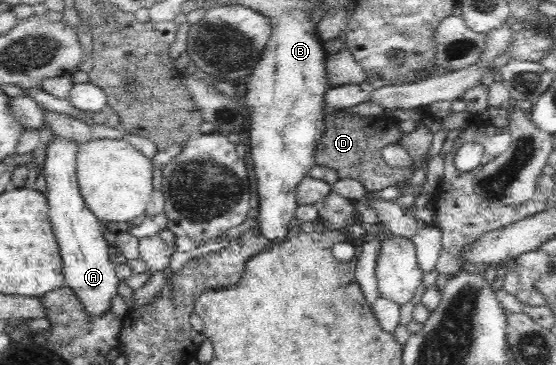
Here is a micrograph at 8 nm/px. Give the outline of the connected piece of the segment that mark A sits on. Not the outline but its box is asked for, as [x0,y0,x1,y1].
[42,135,121,318]

